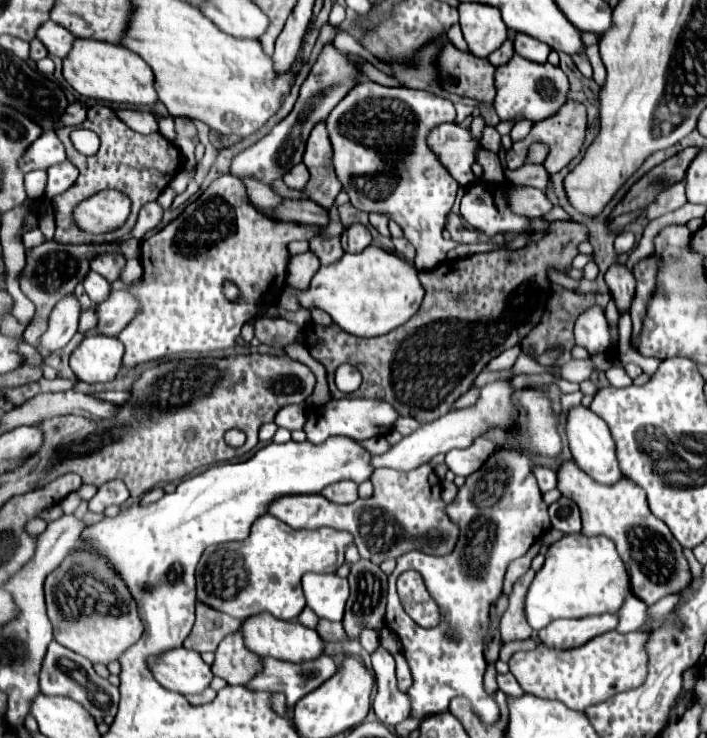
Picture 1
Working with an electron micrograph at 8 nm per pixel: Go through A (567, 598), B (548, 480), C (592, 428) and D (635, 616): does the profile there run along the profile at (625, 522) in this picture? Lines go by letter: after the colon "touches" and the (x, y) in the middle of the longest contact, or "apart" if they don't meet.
A: touches (617, 553)
B: touches (556, 477)
C: touches (592, 476)
D: touches (640, 599)

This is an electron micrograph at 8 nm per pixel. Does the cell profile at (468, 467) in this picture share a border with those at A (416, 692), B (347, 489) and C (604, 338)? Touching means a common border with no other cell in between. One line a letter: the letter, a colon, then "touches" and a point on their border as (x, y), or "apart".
A: touches (483, 463)
B: apart
C: apart

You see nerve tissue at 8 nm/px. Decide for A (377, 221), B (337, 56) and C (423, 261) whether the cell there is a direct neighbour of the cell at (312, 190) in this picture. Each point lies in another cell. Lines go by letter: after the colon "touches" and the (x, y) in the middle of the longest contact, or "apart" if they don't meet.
A: apart
B: touches (308, 139)
C: touches (331, 156)

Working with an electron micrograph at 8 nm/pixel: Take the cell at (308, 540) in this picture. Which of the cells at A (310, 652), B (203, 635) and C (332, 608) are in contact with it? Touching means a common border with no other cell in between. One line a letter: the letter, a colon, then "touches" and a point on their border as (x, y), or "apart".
A: touches (270, 614)
B: touches (218, 610)
C: touches (312, 572)

